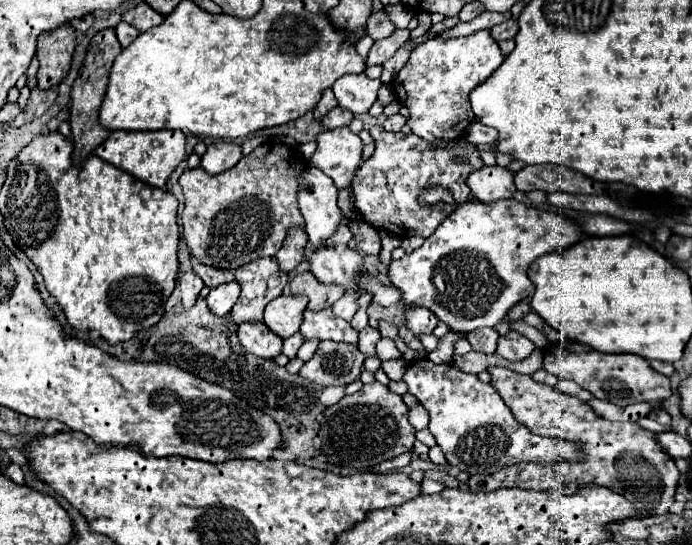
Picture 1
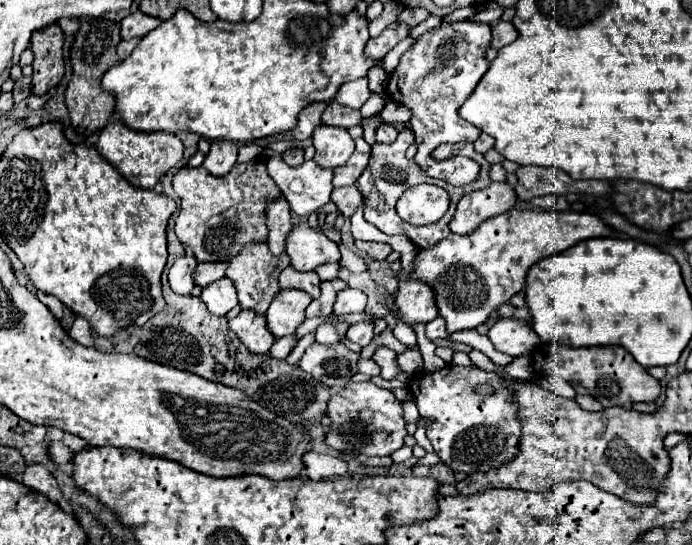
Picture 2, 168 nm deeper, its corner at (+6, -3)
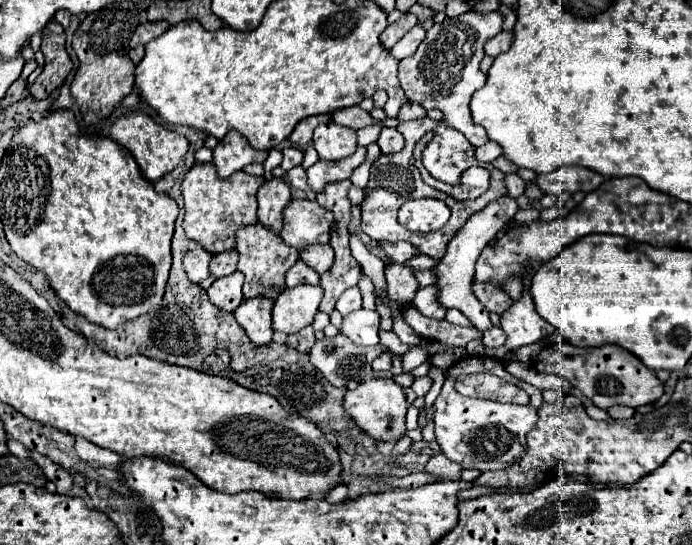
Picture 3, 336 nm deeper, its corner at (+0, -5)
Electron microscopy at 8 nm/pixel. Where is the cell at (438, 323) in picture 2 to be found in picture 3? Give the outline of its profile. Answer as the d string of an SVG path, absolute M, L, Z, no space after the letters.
M435 286L419 288L417 294L415 294L415 298L413 298L413 304L415 304L415 308L417 308L423 316L435 318L435 320L443 320L445 314L447 314L447 310L441 308L441 306L437 306L435 294L437 294L437 288L435 288Z

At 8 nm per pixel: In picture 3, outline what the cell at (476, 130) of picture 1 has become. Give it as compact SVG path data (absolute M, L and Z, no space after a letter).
M487 142L475 150L475 156L479 162L493 162L497 156L501 156L501 146L497 142Z

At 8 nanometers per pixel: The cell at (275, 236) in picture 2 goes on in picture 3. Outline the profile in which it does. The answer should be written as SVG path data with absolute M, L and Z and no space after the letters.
M273 178L267 180L257 194L259 202L259 222L273 234L281 234L283 228L283 210L291 202L291 190L285 180Z

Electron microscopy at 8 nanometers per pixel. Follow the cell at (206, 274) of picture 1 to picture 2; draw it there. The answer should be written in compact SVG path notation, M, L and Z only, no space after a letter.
M199 262L195 268L195 284L199 284L201 288L223 278L225 276L225 268L227 262Z

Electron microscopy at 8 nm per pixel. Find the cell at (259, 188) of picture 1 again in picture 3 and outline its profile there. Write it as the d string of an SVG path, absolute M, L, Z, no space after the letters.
M195 164L183 178L181 194L185 200L183 228L189 240L199 242L209 254L221 254L235 248L237 228L257 224L257 190L263 186L263 176L253 176L243 170L221 180L213 164Z

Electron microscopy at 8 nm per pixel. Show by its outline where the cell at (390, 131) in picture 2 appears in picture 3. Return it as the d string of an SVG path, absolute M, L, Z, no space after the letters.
M383 128L377 138L377 144L381 148L381 154L393 154L403 148L403 136L397 128Z

